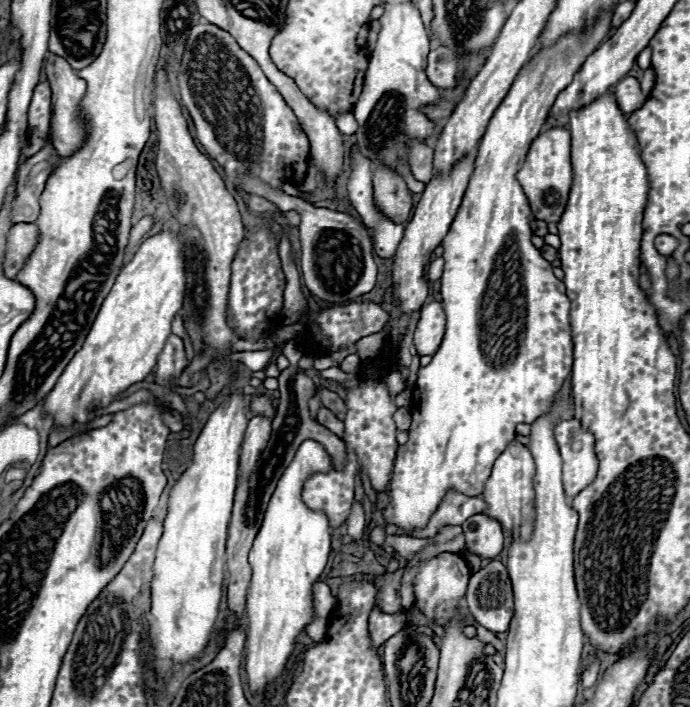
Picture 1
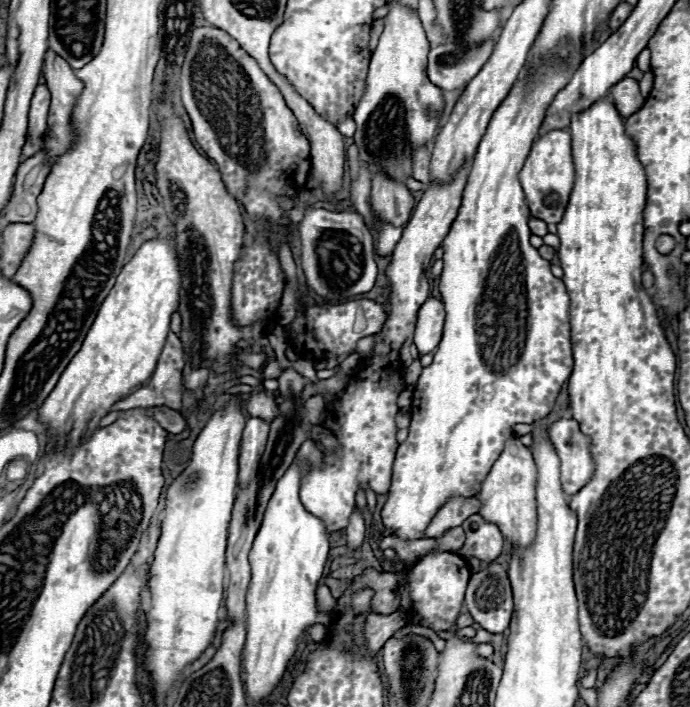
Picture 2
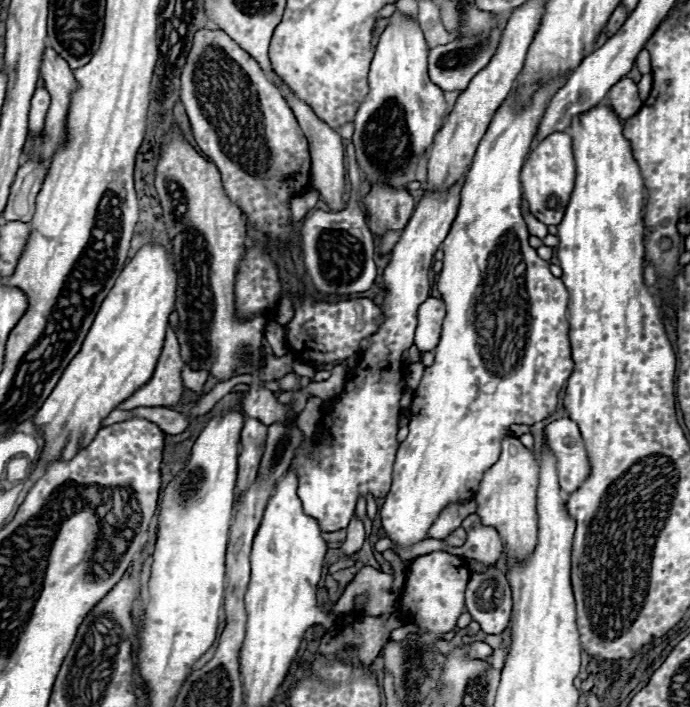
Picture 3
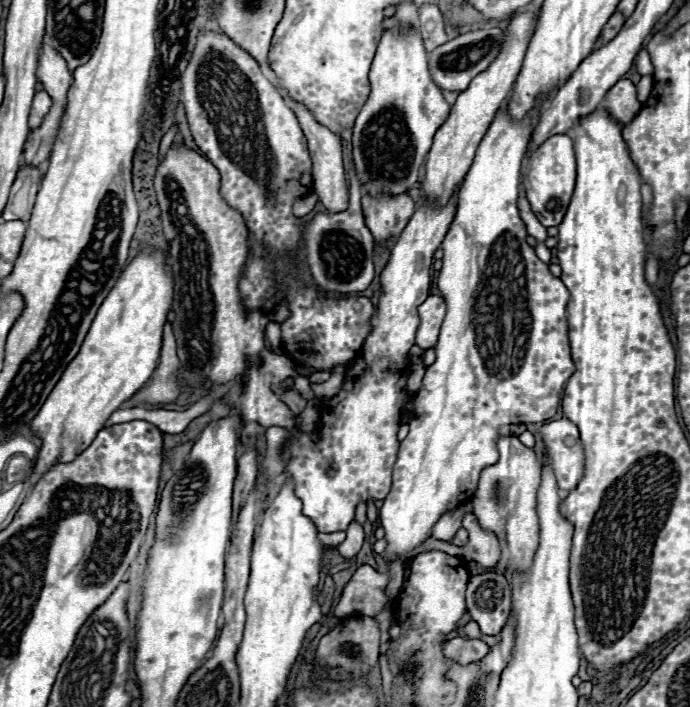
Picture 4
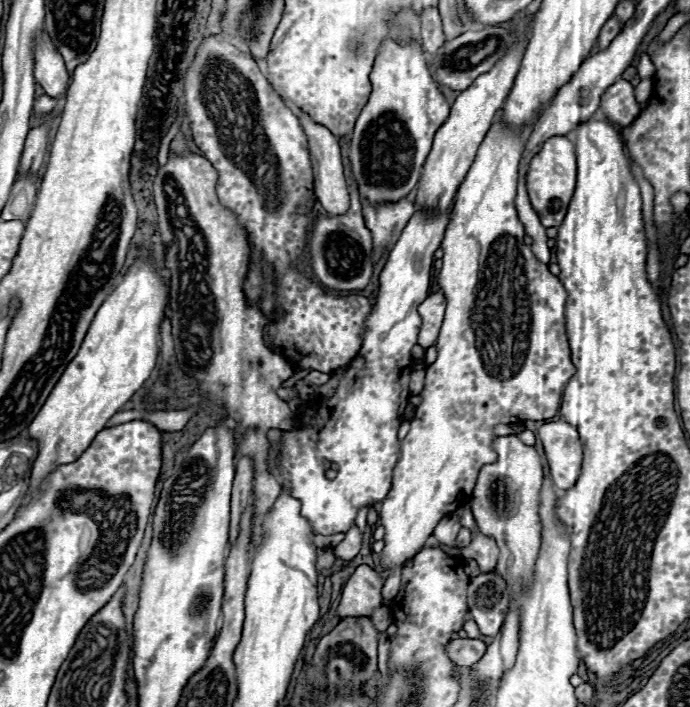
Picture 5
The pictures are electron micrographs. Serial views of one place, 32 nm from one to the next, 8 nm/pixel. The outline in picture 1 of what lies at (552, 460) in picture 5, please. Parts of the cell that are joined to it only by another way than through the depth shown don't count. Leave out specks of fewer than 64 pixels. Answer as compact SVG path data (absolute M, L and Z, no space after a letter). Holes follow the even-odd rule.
M562 420L554 426L554 440L558 446L558 452L562 456L562 482L568 500L572 500L580 490L584 490L598 472L598 460L594 454L594 438L592 434L584 432L578 420Z

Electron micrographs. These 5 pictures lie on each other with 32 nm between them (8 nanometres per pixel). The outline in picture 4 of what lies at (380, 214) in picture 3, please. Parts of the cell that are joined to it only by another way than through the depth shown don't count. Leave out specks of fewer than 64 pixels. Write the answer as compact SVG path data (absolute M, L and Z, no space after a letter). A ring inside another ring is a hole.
M408 194L400 196L362 196L362 210L366 226L370 228L374 242L382 248L390 238L398 238L416 210L416 202Z

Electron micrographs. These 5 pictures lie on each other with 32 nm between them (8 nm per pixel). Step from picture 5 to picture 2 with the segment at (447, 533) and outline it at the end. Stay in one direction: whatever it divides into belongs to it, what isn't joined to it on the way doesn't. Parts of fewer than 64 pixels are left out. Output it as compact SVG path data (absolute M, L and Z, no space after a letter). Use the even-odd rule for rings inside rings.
M450 498L440 512L432 518L428 530L426 530L426 538L440 538L442 534L446 534L450 528L460 526L468 516L476 514L480 510L480 500L476 498Z

